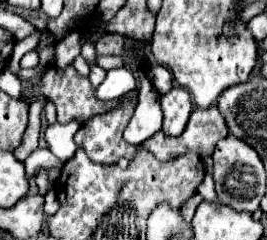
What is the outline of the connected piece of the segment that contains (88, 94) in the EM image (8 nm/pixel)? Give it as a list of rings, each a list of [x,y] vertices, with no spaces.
[[[49,66],[47,72],[41,76],[41,82],[37,86],[39,94],[45,96],[47,100],[51,100],[57,108],[57,122],[61,120],[77,120],[81,126],[97,116],[97,114],[103,114],[103,112],[109,112],[113,108],[117,108],[121,104],[121,98],[115,98],[115,100],[109,100],[109,102],[103,102],[95,96],[95,88],[91,86],[89,78],[87,76],[79,76],[77,70],[71,66],[67,66],[65,70],[57,70],[57,66]]]

